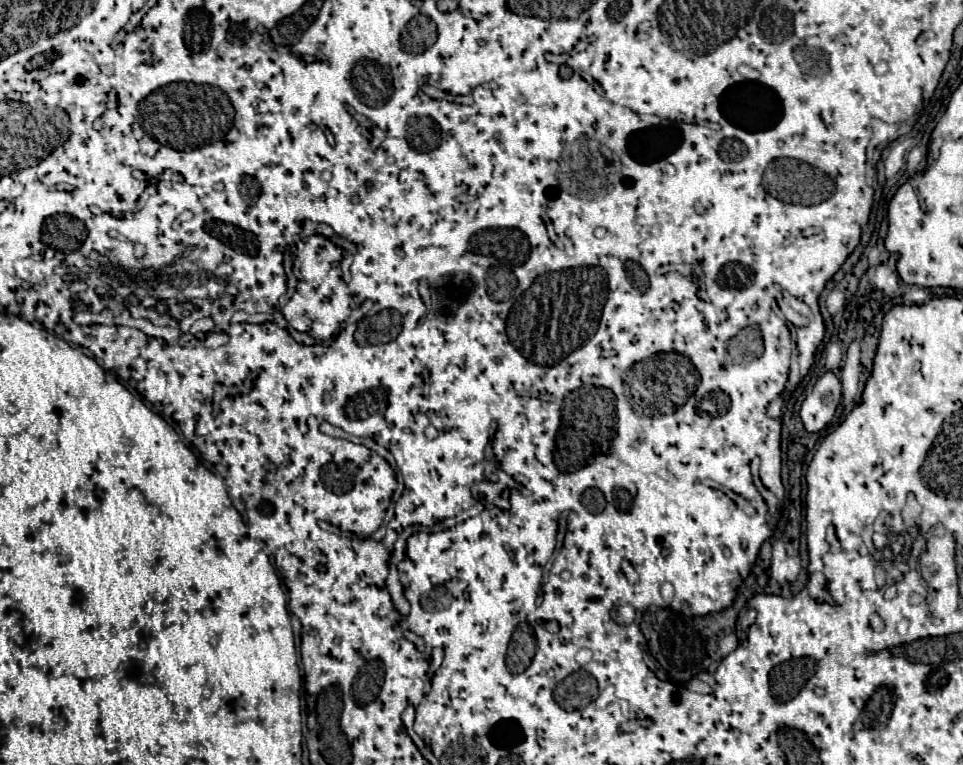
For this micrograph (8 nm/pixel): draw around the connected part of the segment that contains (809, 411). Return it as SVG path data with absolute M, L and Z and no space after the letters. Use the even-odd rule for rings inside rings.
M825 372L817 384L813 386L813 392L803 400L801 404L801 420L807 432L819 432L823 430L841 400L841 382L833 372Z

